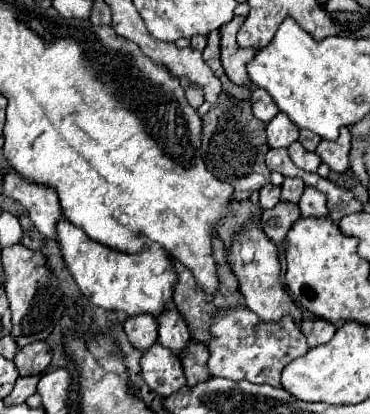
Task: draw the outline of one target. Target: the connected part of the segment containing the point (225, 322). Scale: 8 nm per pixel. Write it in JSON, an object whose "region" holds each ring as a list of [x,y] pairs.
{"region":[[[244,305],[228,311],[220,309],[210,331],[212,341],[208,345],[208,369],[214,377],[226,377],[232,381],[246,379],[250,383],[268,383],[272,387],[280,387],[280,373],[284,365],[308,351],[306,337],[292,323],[292,319],[282,319],[280,323],[264,323]]]}

